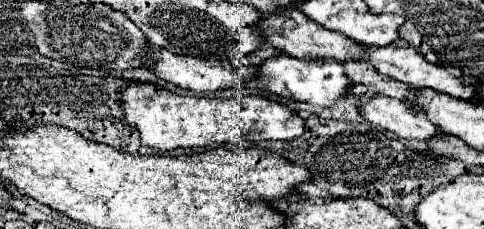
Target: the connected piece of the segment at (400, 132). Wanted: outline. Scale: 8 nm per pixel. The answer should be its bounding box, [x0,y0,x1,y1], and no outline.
[359,94,441,140]

